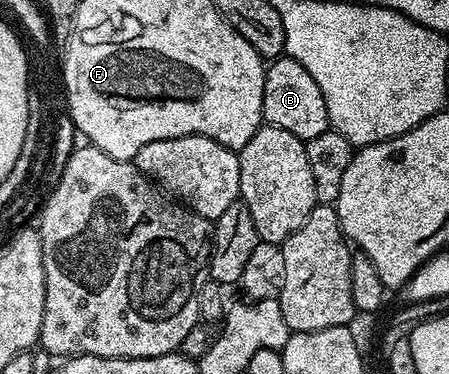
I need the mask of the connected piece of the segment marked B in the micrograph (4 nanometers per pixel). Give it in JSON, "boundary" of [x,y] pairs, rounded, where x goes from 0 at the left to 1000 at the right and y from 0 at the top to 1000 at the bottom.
{"boundary":[[[626,147],[595,176],[588,198],[588,251],[584,254],[584,297],[588,324],[610,340],[628,340],[628,350],[646,350],[664,374],[684,382],[735,345],[731,310],[726,307],[726,265],[717,265],[717,243],[708,243],[708,222],[690,211],[690,190],[673,179],[646,150]]]}

